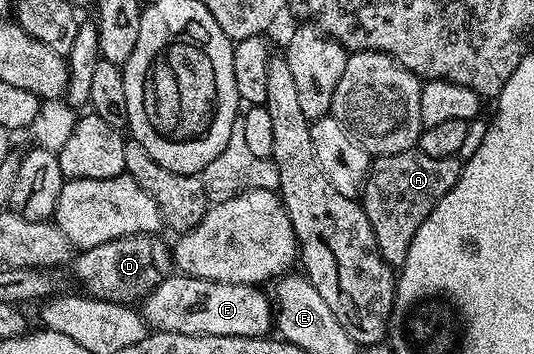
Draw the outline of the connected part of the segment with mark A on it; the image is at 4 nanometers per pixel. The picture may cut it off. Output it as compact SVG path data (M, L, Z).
M417 149L380 155L371 162L370 174L362 184L360 202L374 230L383 261L395 269L401 268L412 237L416 237L432 209L458 183L463 166L463 160L458 157L428 157Z

